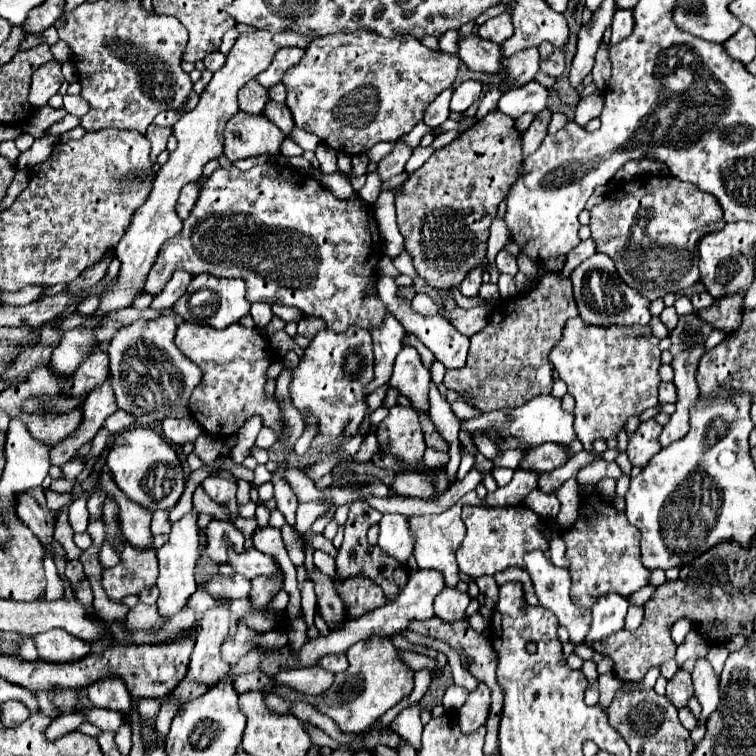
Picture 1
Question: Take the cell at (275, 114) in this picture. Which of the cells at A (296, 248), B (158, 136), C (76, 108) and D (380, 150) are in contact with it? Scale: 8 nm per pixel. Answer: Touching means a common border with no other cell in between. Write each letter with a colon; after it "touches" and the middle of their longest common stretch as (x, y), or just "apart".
A: apart
B: apart
C: apart
D: apart

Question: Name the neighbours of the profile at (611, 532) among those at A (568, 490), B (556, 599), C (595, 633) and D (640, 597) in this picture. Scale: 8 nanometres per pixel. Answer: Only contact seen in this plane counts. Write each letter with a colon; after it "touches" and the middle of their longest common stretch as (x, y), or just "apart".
A: touches (575, 516)
B: touches (570, 593)
C: touches (608, 594)
D: touches (638, 589)

